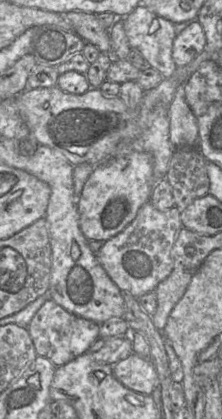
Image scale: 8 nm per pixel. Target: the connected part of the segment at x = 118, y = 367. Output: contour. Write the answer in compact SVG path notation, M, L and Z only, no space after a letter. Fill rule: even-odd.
M131 353L127 358L112 366L115 378L125 387L145 395L151 395L157 372L151 359Z

